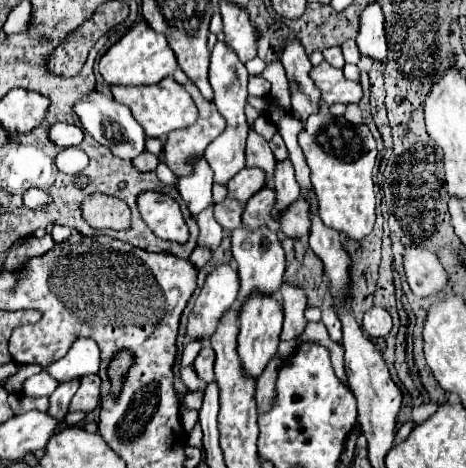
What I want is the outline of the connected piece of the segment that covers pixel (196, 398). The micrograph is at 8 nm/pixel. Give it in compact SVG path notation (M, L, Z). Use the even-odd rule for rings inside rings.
M189 391L184 397L184 404L189 409L199 410L202 406L203 391Z

